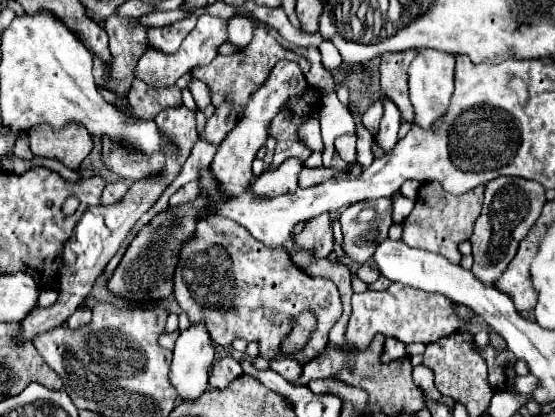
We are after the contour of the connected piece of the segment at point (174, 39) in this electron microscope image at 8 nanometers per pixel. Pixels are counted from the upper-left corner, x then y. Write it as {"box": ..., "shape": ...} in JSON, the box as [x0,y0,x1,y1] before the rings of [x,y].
{"box":[148,17,196,53],"shape":[[[188,17],[182,21],[176,21],[172,25],[164,27],[152,27],[148,29],[148,47],[160,49],[164,53],[178,51],[182,43],[182,33],[190,33],[190,27],[196,25],[196,17]]]}

